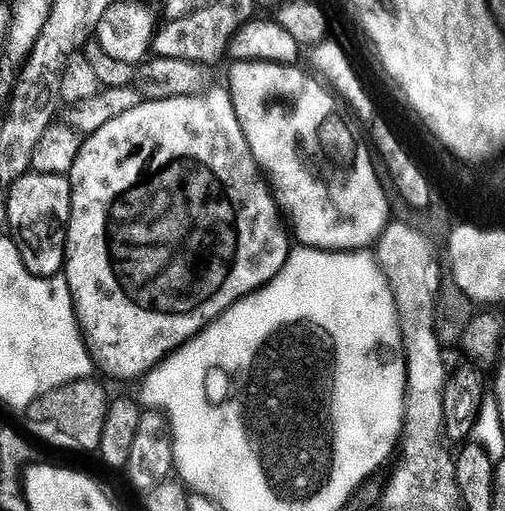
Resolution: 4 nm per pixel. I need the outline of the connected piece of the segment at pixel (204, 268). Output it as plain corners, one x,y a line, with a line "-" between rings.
203,94
155,98
151,103
140,101
128,112
108,121
102,128
89,132
68,174
72,201
70,224
66,230
64,278
74,298
78,325
82,328
93,358
100,362
101,368
103,365
112,375
123,375
126,379
136,378
135,380
152,371
170,352
221,317
232,304
272,282
282,272
282,266
290,258
292,250
292,239
287,228
274,227
274,214
279,214
280,208
269,182
264,178
262,168
254,159
233,102
214,103
213,98
206,97
200,103

